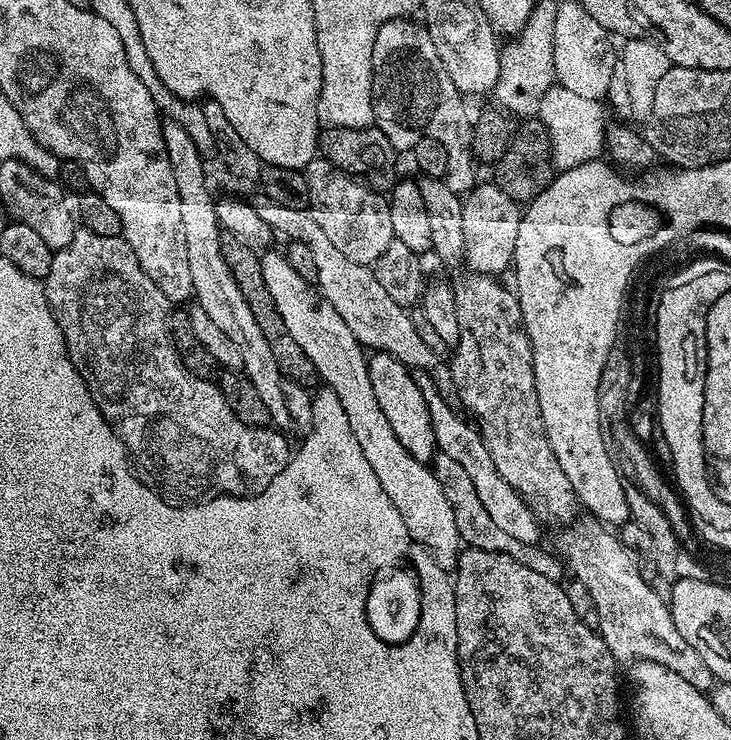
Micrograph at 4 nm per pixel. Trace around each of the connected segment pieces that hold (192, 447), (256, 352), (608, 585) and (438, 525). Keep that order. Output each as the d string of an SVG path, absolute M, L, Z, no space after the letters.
M83 226L77 227L70 246L59 249L53 255L50 274L47 280L43 281L43 285L50 310L62 330L62 338L66 342L66 350L68 357L72 360L72 365L86 382L98 410L124 444L124 448L128 452L128 459L131 460L136 475L148 487L156 489L157 492L176 502L199 502L213 500L219 496L257 496L262 490L266 490L266 486L270 486L270 482L274 482L274 478L278 478L278 474L282 474L282 470L290 459L290 447L288 448L288 440L284 437L287 435L272 426L255 428L249 424L244 424L236 417L236 412L227 404L226 398L222 398L219 383L203 380L194 374L190 374L190 370L186 370L186 366L180 357L180 351L176 349L176 343L172 340L170 302L166 298L166 294L162 294L162 290L158 290L154 278L150 278L150 274L146 274L142 270L134 250L130 250L130 246L125 242L123 235L114 238L102 238L102 234L94 234L90 229Z
M165 119L162 127L164 149L174 170L174 182L178 185L178 198L182 202L182 234L195 303L206 310L218 330L222 330L222 334L226 334L226 338L233 340L234 346L242 350L243 375L254 382L254 390L258 390L266 410L270 410L272 424L280 430L291 429L293 423L290 410L286 410L286 398L282 394L282 382L286 378L280 373L278 358L274 358L268 335L262 330L250 302L246 302L246 294L242 294L238 282L234 282L234 274L230 274L230 266L224 257L224 240L216 213L216 200L208 189L207 178L204 177L205 157L200 155L190 134L186 134L186 130L178 126L178 122Z
M576 522L561 531L565 532L560 536L559 555L568 559L577 582L588 591L596 607L598 631L612 655L620 662L632 662L637 658L653 660L674 670L674 674L682 674L690 686L707 693L714 684L712 671L706 662L702 662L702 654L678 634L678 626L674 626L665 597L660 597L652 589L653 585L645 580L634 554L622 546L615 531L599 522L588 523L592 524Z
M265 251L260 256L260 265L262 278L266 278L266 290L278 310L280 321L286 326L290 338L302 346L302 354L314 362L317 377L331 392L338 394L338 402L342 402L342 410L346 410L346 418L350 418L350 430L354 430L354 438L358 438L358 446L362 446L366 462L370 462L370 470L374 470L378 482L382 482L386 498L390 498L390 502L394 502L394 510L402 514L409 536L432 555L438 566L445 570L455 569L462 541L458 525L454 522L454 510L450 510L450 502L442 486L438 486L438 478L434 478L431 467L418 462L418 458L414 458L414 454L398 442L386 414L382 414L374 386L370 386L364 345L350 334L350 326L342 322L342 314L338 314L338 310L334 310L334 306L330 306L330 302L326 302L319 291L306 282L306 278L290 267L283 251L272 251Z

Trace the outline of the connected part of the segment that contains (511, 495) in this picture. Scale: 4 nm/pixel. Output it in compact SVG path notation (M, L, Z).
M413 371L412 377L414 382L418 382L418 390L422 390L422 398L426 398L426 406L430 406L430 422L434 422L434 438L437 449L450 454L450 458L454 458L466 469L466 474L474 482L474 490L482 501L482 506L489 512L490 519L501 530L506 530L506 534L518 538L518 542L539 545L541 543L541 521L532 511L528 501L512 489L510 482L506 482L506 478L502 478L502 474L498 474L498 470L494 466L494 458L490 458L490 450L486 450L479 431L463 415L460 417L448 405L450 403L449 397L444 396L438 390L438 386L434 386L434 378L430 378L430 374Z

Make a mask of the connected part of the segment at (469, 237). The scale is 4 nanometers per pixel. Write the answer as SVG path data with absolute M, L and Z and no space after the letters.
M494 182L477 183L471 192L463 197L462 234L464 235L464 264L473 272L480 272L483 276L493 275L492 268L511 269L514 264L514 246L518 242L518 226L522 208L517 201L512 200Z

